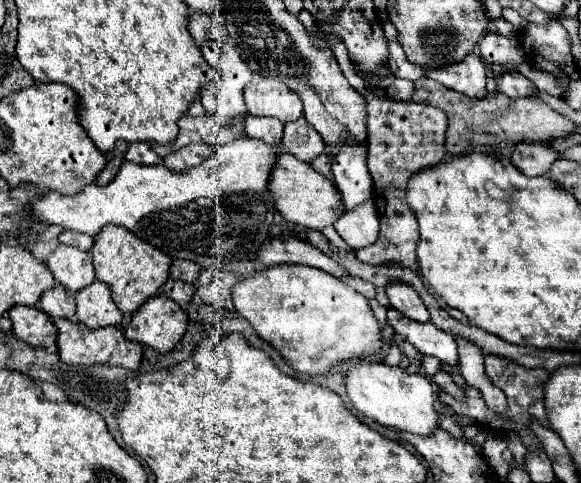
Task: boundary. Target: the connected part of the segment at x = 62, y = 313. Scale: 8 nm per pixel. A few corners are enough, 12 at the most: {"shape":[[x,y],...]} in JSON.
{"shape":[[55,286],[41,296],[39,310],[53,320],[75,318],[75,296]]}

